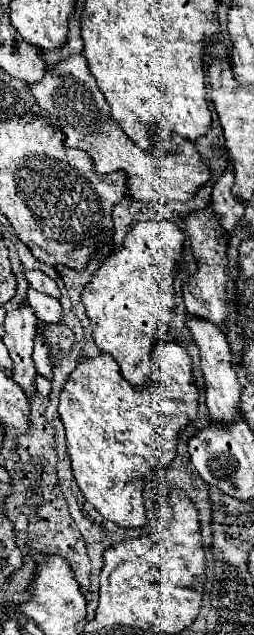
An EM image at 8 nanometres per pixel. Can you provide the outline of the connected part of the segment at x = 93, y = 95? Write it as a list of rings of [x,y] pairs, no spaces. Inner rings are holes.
[[[74,55],[58,63],[56,67],[50,67],[44,79],[32,87],[32,95],[36,97],[38,105],[44,111],[48,111],[60,121],[60,129],[66,135],[66,145],[82,149],[94,159],[96,173],[102,175],[102,173],[112,173],[116,169],[126,171],[130,179],[128,181],[130,195],[138,201],[166,201],[166,199],[188,201],[196,195],[200,187],[204,187],[210,181],[210,167],[204,163],[202,155],[196,151],[192,141],[174,137],[178,153],[168,153],[168,155],[140,151],[128,139],[122,127],[108,115],[108,103],[100,93],[96,81],[92,79],[84,55]]]

